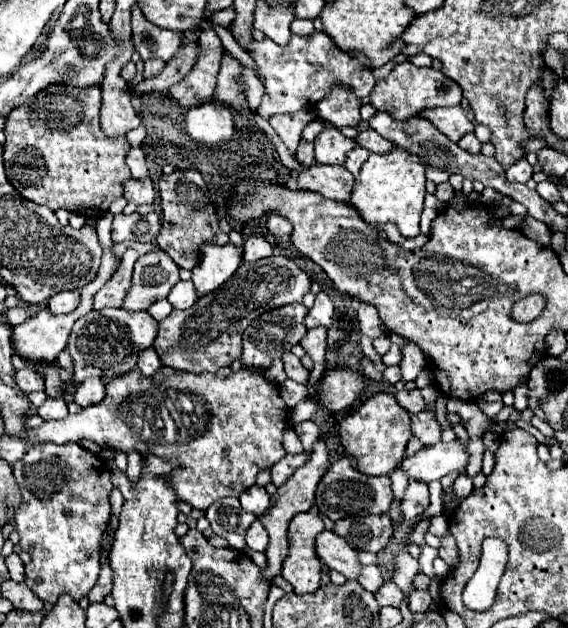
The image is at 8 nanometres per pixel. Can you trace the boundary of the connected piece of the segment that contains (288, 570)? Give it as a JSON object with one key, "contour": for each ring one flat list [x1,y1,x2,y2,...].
{"contour":[[306,512,288,524,290,552,282,564,282,576,294,586,294,594,304,596,320,588,320,558,314,550,314,538,324,530,322,518]]}

